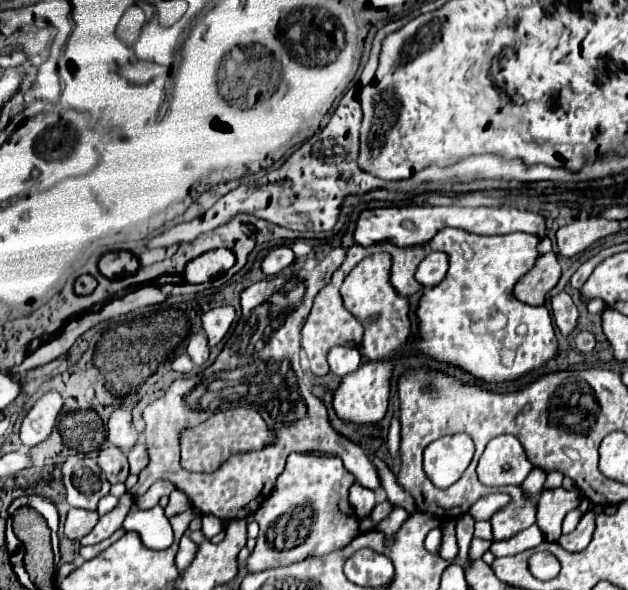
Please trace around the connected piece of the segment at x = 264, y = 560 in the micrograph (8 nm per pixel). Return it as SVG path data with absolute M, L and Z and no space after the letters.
M290 453L284 471L278 475L270 497L254 513L254 519L260 523L260 535L254 551L248 557L248 571L258 573L288 563L308 559L310 555L322 557L330 551L346 547L358 533L358 517L348 501L348 487L354 483L354 475L348 473L342 465L342 459L336 455L312 455L312 453Z

